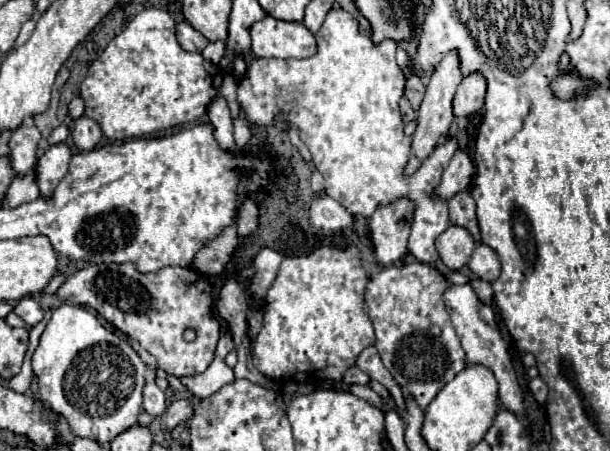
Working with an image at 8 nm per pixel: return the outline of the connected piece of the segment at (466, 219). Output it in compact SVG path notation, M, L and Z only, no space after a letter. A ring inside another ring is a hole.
M469 191L457 193L453 199L449 199L449 221L451 225L461 225L475 239L479 239L479 225L477 225L477 213L475 213L475 201L469 195Z

